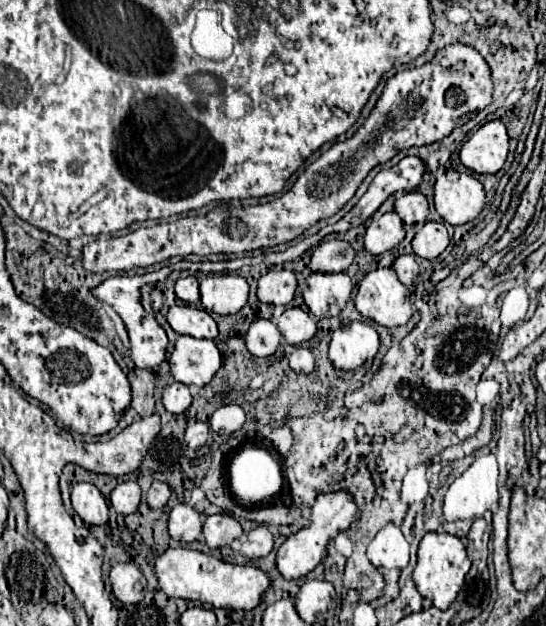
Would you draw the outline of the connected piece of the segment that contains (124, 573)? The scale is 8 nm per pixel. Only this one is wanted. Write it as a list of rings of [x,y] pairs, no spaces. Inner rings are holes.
[[[117,563],[111,569],[111,577],[109,577],[111,585],[113,585],[113,595],[123,603],[139,603],[145,595],[145,575],[133,565],[133,563]]]

